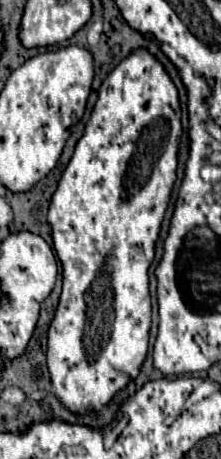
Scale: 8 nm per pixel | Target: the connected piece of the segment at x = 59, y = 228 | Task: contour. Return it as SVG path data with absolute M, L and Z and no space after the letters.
M147 50L131 52L103 80L91 118L59 180L47 214L55 252L65 268L59 306L49 326L47 366L53 392L71 412L91 412L105 406L117 390L137 376L147 356L151 328L147 268L175 182L179 136L181 108L175 84Z

